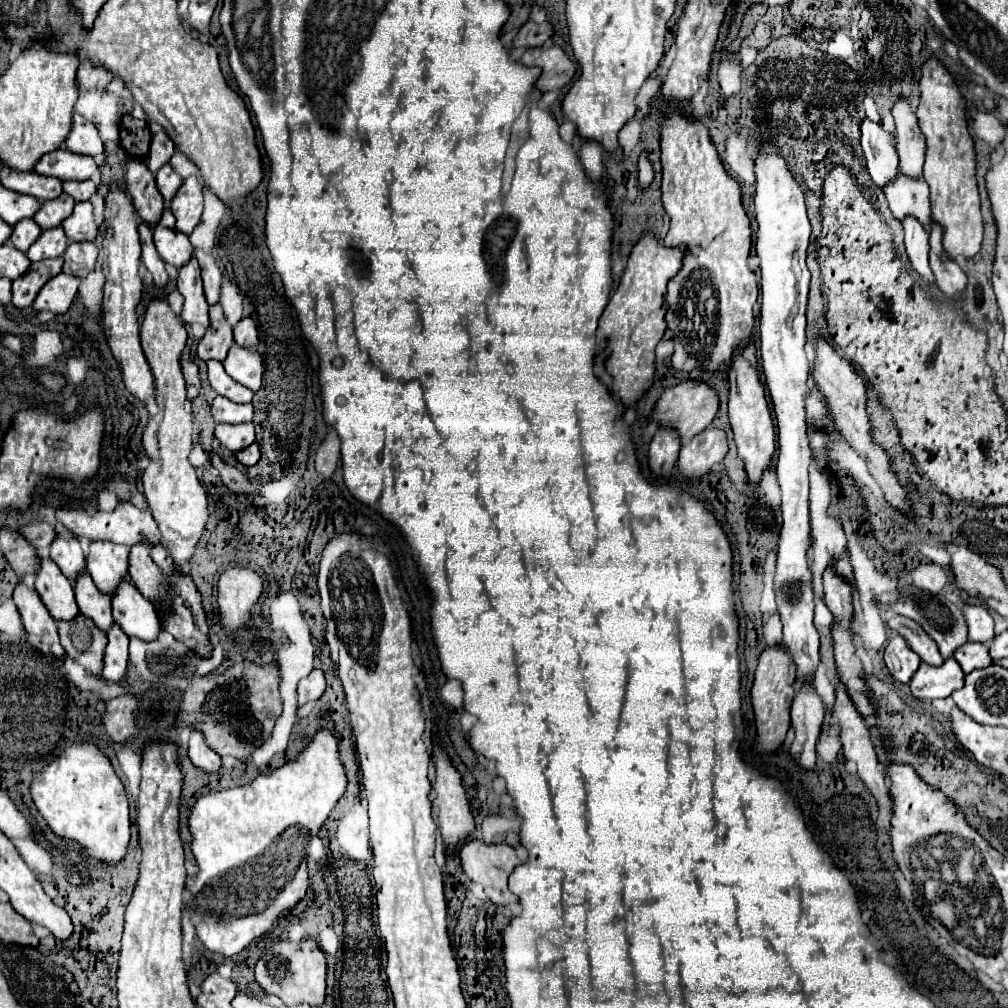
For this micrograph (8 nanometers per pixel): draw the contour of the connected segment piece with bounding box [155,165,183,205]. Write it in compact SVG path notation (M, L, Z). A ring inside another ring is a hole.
M163 165L163 167L157 171L155 179L157 179L157 189L161 191L165 203L169 205L171 199L175 197L175 193L177 193L177 189L181 187L183 179L171 169L171 165Z

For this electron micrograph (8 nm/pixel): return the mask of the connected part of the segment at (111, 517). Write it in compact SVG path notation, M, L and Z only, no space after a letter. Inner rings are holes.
M119 501L119 505L113 511L102 511L90 505L85 505L84 509L73 507L59 507L55 515L57 521L61 521L77 537L87 537L89 541L111 541L127 547L139 541L151 541L153 545L159 543L159 529L149 509L139 509L129 501Z

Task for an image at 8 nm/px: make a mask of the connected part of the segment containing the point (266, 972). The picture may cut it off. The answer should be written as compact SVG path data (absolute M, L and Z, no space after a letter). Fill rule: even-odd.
M305 939L299 943L293 941L277 941L273 943L263 957L255 965L255 979L257 983L271 995L277 995L287 1005L297 1003L311 1003L311 1005L323 1005L325 1001L325 973L327 973L327 961L323 951L319 949L317 941Z

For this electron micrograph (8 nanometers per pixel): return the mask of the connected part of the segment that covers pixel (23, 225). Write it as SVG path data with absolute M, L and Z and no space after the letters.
M19 221L15 227L13 227L13 235L9 237L9 243L19 249L19 251L27 251L33 241L37 241L37 237L41 235L41 227L37 227L35 221Z

